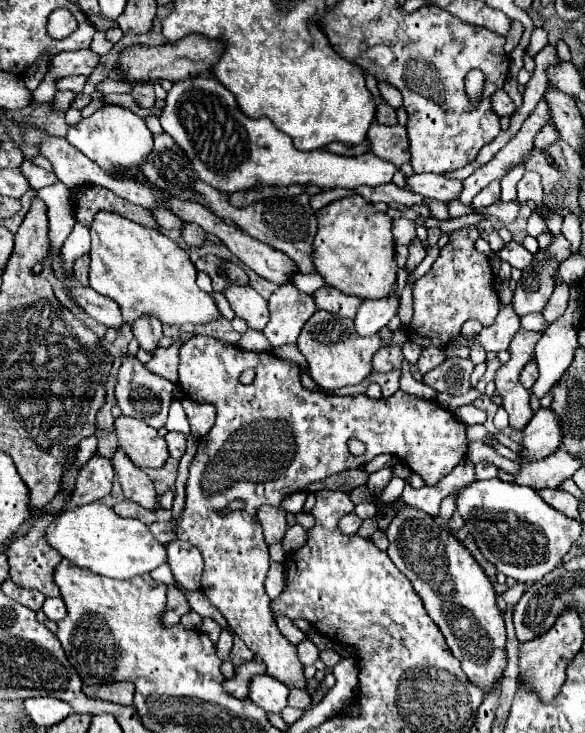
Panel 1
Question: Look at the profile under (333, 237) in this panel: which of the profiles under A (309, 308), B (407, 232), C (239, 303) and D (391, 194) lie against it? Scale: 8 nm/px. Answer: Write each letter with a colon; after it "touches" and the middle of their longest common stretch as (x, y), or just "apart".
A: apart
B: touches (391, 233)
C: apart
D: touches (366, 200)

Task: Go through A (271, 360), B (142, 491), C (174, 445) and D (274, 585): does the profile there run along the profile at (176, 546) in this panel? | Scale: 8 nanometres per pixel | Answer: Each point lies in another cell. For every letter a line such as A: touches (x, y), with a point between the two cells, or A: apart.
A: touches (201, 556)
B: apart
C: apart
D: apart

